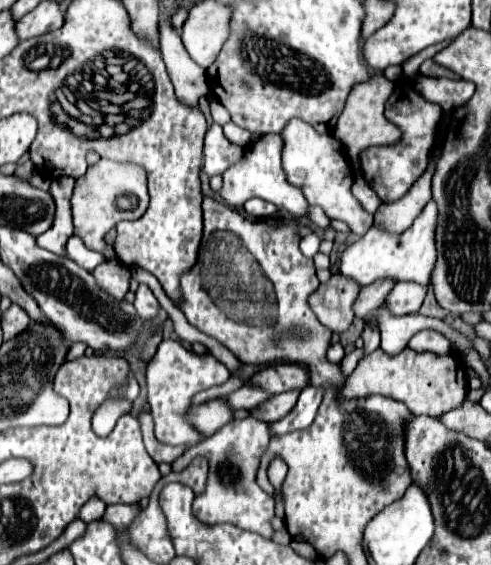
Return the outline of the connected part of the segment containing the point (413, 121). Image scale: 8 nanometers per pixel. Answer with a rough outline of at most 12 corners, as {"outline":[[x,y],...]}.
{"outline":[[402,79],[386,119],[398,143],[364,149],[360,173],[384,203],[424,173],[442,109]]}

